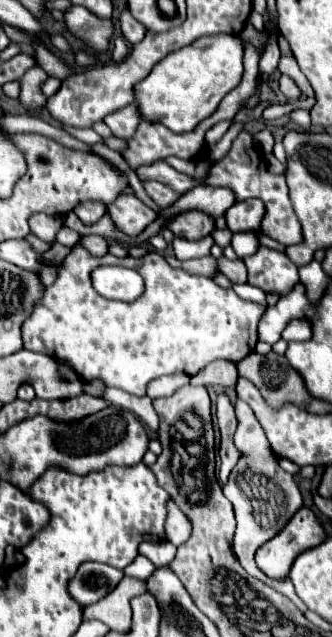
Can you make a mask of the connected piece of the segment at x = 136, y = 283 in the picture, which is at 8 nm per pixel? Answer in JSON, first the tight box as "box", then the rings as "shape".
{"box":[92,267,144,302],"shape":[[[98,267],[92,271],[92,287],[106,299],[132,302],[144,291],[142,277],[126,267]]]}

